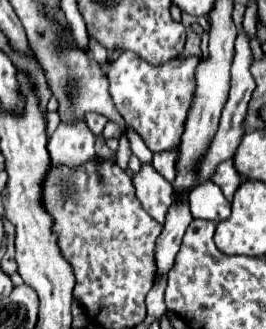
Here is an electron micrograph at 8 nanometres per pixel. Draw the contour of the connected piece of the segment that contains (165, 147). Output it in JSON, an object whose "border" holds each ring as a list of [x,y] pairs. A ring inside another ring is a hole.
{"border":[[[123,52],[121,58],[109,66],[107,78],[115,108],[127,126],[143,138],[151,152],[169,152],[179,148],[189,106],[195,98],[195,66],[199,62],[199,56],[177,56],[161,66],[153,66],[135,52]]]}

